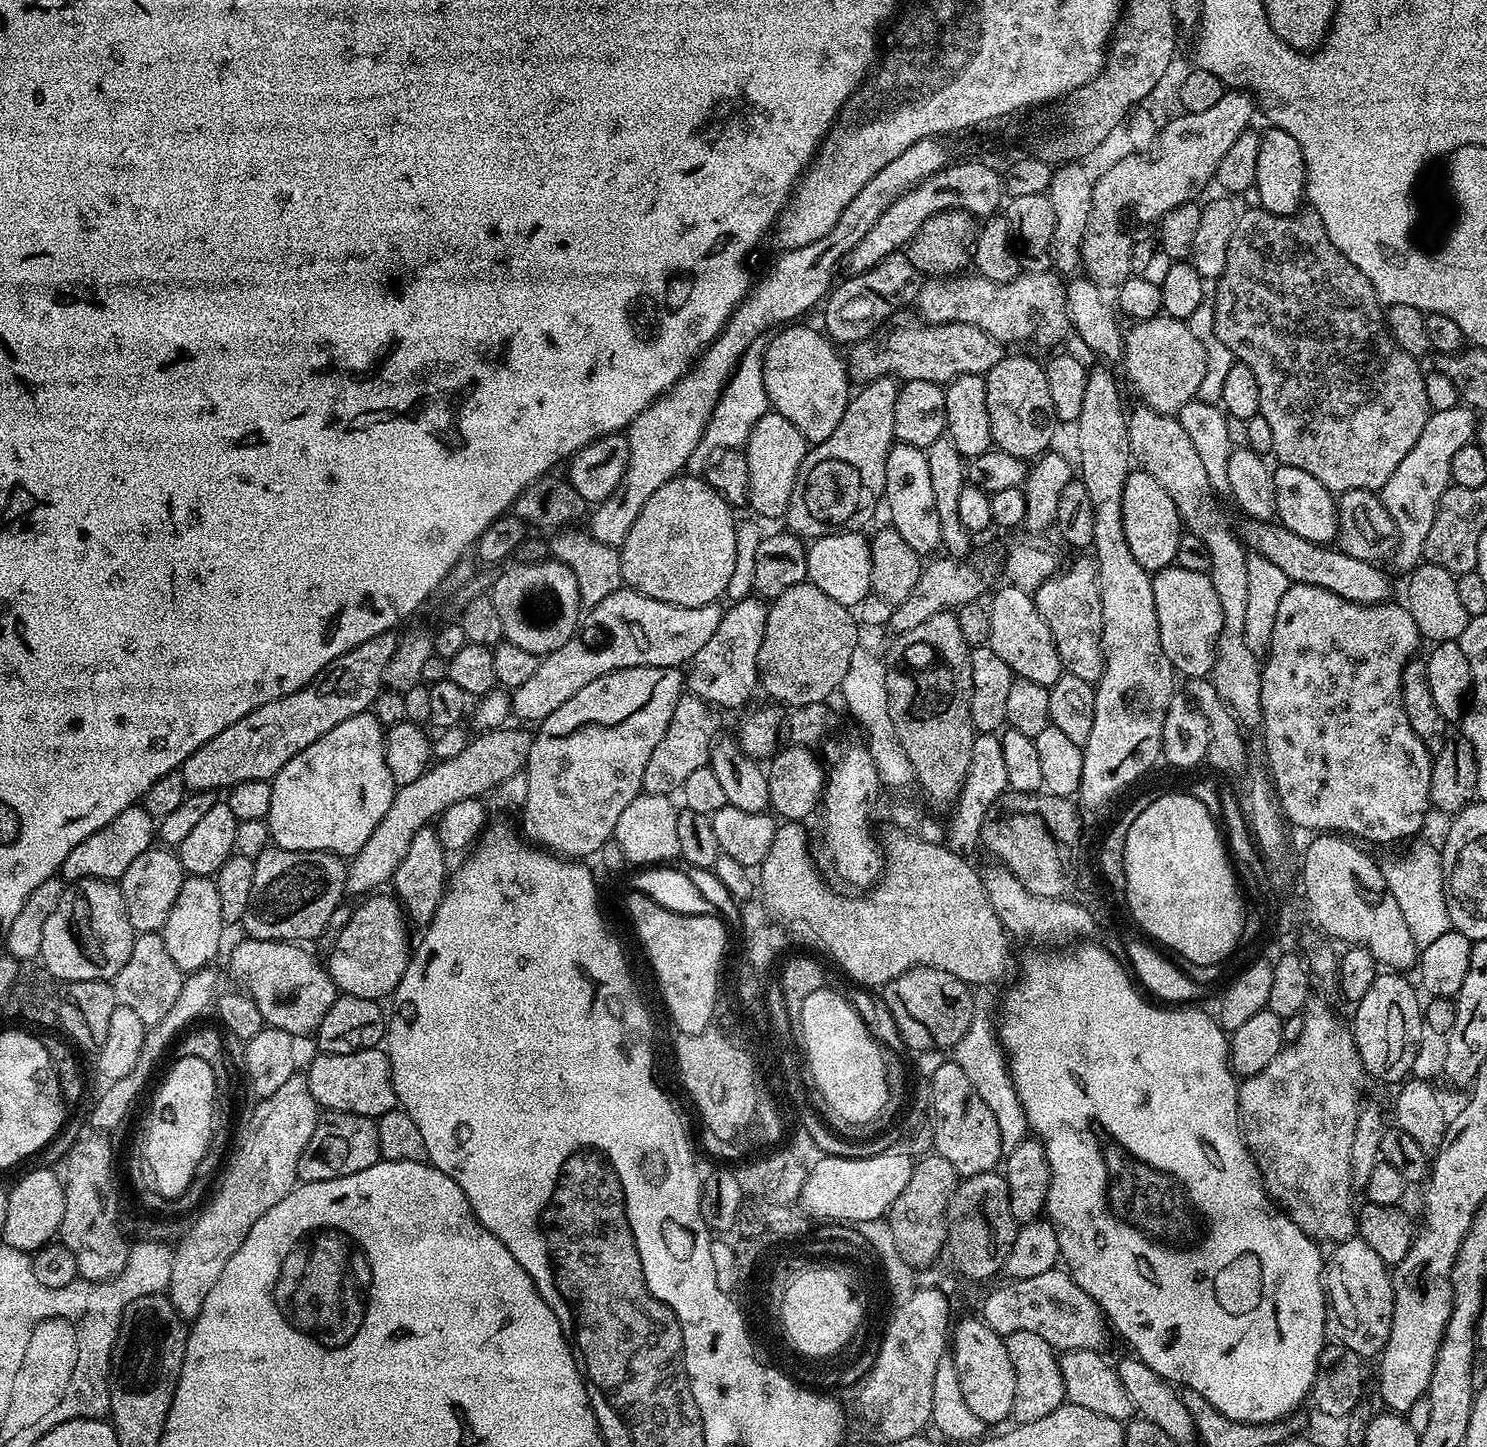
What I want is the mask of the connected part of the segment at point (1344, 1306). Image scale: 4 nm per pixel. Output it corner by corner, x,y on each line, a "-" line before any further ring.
1359,1238
1339,1241
1339,1243
1337,1243
1333,1248
1336,1249
1333,1250
1332,1257
1330,1255
1327,1257
1322,1277
1324,1282
1324,1302
1326,1305
1327,1335
1331,1337
1335,1343
1346,1346
1350,1350
1354,1350
1354,1354
1358,1354
1362,1358
1369,1358
1368,1356
1372,1356
1372,1358
1379,1357
1381,1350
1384,1349
1386,1342
1390,1338
1390,1322
1394,1322
1394,1290
1392,1289
1393,1277
1390,1275
1389,1265
1384,1264
1382,1262
1382,1258
1378,1258
1378,1254
1374,1254
1374,1250
1370,1250
1370,1246
1366,1246
1366,1242

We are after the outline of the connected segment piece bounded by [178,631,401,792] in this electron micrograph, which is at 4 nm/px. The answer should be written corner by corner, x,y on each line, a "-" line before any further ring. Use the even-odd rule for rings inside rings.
395,631
383,632
374,638
366,638
362,646
354,646
346,654
334,658
306,686
286,694
258,710
250,710
246,718
238,718
234,726
226,726
222,734
214,734
181,764
178,771
183,775
188,790
227,790
238,782
251,780
271,781
273,776
294,758
310,742
318,742
322,734
330,734
334,726
369,711
378,694
385,687
383,675
386,664
401,642

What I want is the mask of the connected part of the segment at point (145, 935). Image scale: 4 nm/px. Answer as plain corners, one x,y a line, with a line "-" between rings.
141,932
134,942
134,950
130,950
130,958
126,958
126,966
118,970
111,986
117,1004
130,1006
130,1010
138,1013
138,1018
142,1018
144,1024
151,1026
162,1021
178,1001
185,977
185,973
178,970
174,958
170,958
166,951
163,935
160,932

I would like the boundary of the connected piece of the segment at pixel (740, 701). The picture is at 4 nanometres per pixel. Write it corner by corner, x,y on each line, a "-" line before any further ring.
755,595
737,600
724,613
718,630
710,637
710,642
698,650
698,654
687,665
686,688
699,700
717,709
740,708
758,688
758,650
762,650
762,638
766,634
768,604

